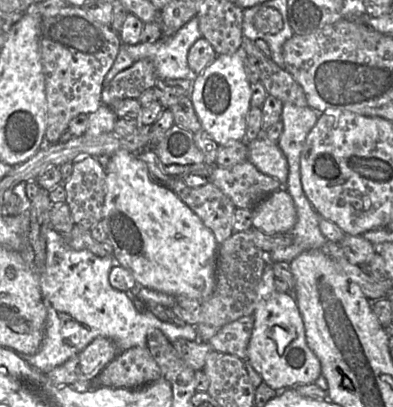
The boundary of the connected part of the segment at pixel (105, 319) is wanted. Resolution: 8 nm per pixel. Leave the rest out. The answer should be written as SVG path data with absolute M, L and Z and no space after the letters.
M50 229L45 234L46 257L43 272L39 278L39 284L44 305L47 309L47 320L44 329L44 337L39 350L34 354L20 354L32 367L46 374L57 366L62 365L67 360L81 352L87 345L98 337L110 339L119 352L124 352L133 347L147 347L147 334L150 330L160 330L167 339L172 342L176 339L195 341L198 330L194 326L176 326L163 322L155 317L151 312L139 312L133 302L135 297L146 303L157 303L173 308L176 296L156 291L147 287L139 286L131 292L122 292L114 289L109 282L111 269L118 265L113 256L98 257L88 250L74 250L66 242L60 233Z

